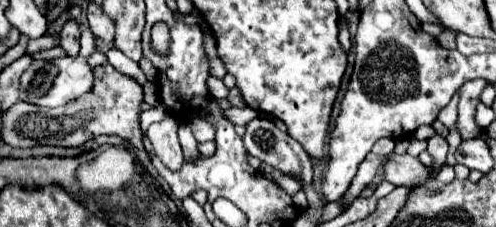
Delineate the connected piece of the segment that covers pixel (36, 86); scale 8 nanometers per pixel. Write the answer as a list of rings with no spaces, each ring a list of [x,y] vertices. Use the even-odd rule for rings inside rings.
[[[82,55],[78,57],[56,57],[56,59],[34,59],[32,65],[20,77],[20,101],[28,101],[40,107],[66,105],[92,87],[92,67]]]

